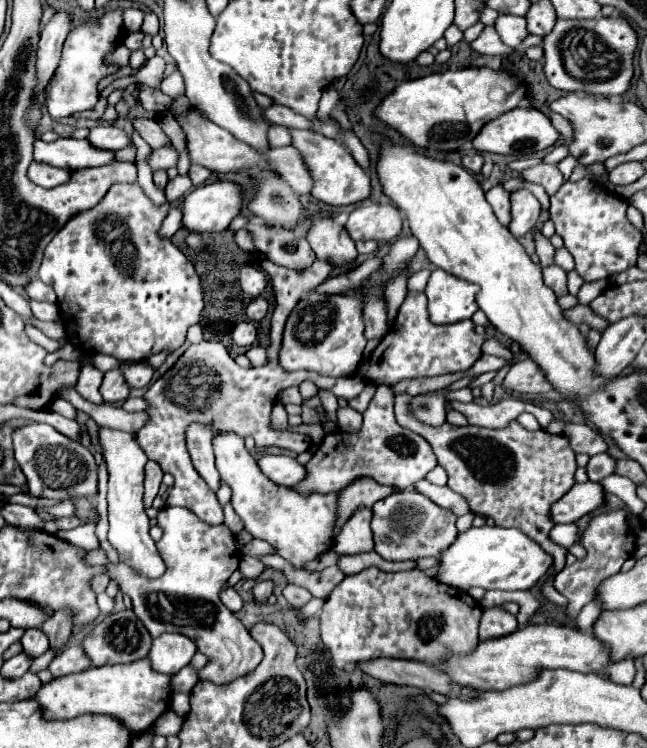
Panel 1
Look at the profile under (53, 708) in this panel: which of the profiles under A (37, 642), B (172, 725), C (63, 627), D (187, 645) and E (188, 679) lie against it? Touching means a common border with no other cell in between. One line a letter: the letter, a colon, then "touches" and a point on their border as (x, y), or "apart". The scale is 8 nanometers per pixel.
A: apart
B: touches (158, 717)
C: apart
D: touches (155, 669)
E: touches (169, 684)

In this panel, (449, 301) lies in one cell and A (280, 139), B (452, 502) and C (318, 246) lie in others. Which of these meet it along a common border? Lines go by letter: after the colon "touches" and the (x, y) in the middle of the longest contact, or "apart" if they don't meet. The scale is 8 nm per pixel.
A: apart
B: apart
C: apart

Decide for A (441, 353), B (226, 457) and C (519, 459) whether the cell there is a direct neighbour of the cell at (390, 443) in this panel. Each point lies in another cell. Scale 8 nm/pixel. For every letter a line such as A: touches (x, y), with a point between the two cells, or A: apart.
A: touches (384, 384)
B: touches (311, 493)
C: touches (425, 439)

